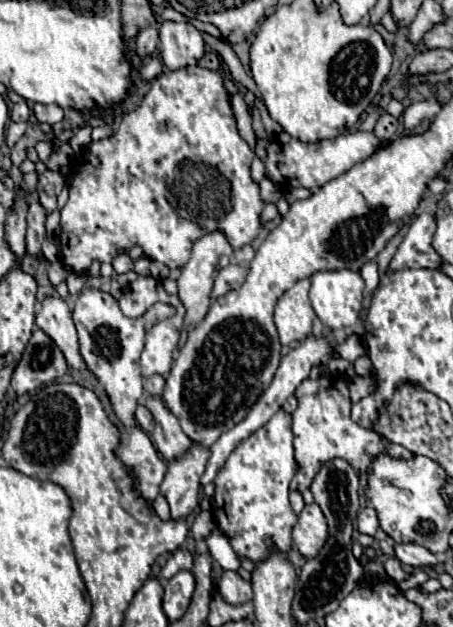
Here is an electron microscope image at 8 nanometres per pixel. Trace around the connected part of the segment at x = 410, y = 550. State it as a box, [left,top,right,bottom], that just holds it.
[395,543,437,567]

